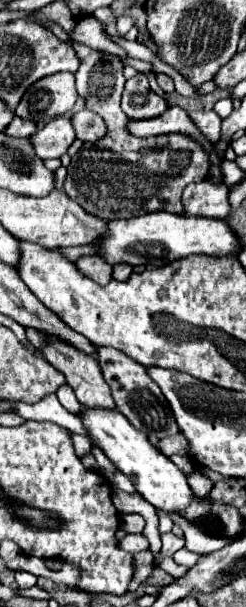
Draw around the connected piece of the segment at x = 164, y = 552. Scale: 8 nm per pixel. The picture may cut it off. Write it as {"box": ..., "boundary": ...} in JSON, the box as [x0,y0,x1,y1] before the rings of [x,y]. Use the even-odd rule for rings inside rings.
{"box":[160,533,184,557],"boundary":[[[166,533],[162,535],[162,549],[160,549],[160,557],[170,557],[174,555],[178,549],[184,547],[184,539],[176,537],[174,533]]]}

